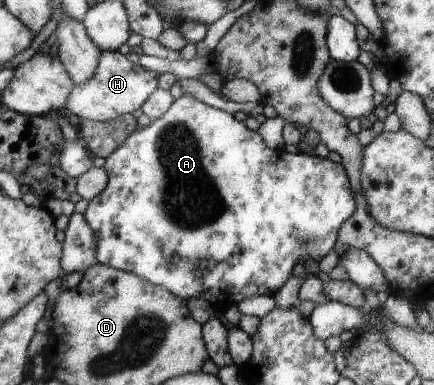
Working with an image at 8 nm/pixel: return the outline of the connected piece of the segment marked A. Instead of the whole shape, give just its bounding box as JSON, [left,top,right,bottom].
[84,92,356,308]

